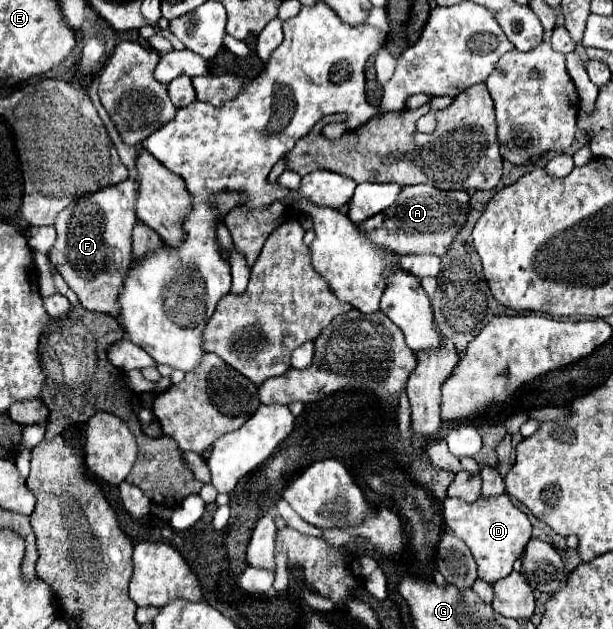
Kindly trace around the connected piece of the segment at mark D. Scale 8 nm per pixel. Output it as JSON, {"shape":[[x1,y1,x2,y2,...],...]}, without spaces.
{"shape":[[507,494,479,498,477,502,461,502,459,498,445,498,443,518,447,528,469,546,477,562,479,578,489,584,497,582,499,578,507,576,513,570,513,562,521,558,531,538,529,518,509,500]]}

